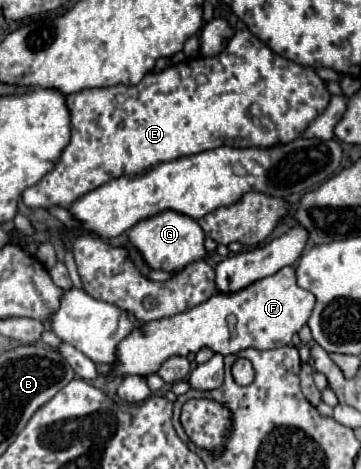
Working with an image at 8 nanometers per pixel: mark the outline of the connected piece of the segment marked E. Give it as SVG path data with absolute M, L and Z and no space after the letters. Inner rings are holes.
M237 28L227 48L217 56L185 60L177 66L165 68L163 72L147 72L137 86L93 88L69 94L65 100L71 112L71 140L53 170L23 192L23 202L29 208L51 208L55 204L69 208L79 196L113 178L139 174L159 162L177 160L181 156L199 154L219 146L269 148L273 144L287 144L299 138L307 124L325 110L329 104L329 92L313 68L281 58L247 28ZM199 76L205 76L205 82L197 82ZM249 124L253 132L247 130Z

